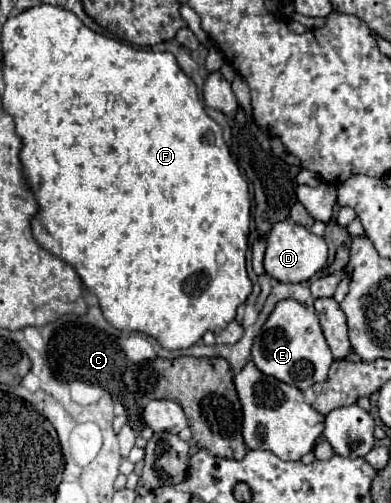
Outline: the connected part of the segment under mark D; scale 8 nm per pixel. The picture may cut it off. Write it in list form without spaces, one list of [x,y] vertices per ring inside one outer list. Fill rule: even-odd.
[[[280,221],[272,227],[266,237],[266,255],[264,255],[264,269],[270,277],[284,281],[284,283],[304,283],[314,277],[328,261],[328,247],[322,237],[310,233],[306,227],[290,221]]]

